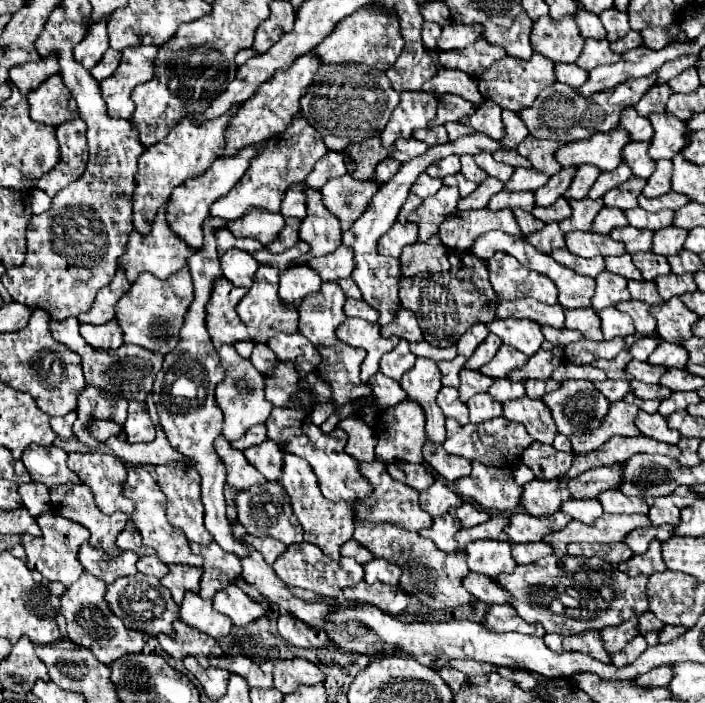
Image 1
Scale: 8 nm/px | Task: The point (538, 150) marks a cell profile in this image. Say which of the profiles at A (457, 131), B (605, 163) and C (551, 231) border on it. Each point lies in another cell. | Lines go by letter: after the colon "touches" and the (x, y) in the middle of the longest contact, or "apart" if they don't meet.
A: apart
B: touches (556, 158)
C: apart

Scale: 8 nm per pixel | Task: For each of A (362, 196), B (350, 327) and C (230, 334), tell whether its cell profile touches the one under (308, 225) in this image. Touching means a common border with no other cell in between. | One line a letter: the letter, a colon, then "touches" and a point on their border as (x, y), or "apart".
A: touches (330, 210)
B: apart
C: apart

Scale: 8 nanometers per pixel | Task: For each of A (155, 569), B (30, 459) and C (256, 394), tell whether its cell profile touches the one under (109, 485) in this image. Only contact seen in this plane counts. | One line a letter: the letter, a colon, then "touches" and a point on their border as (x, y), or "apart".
A: apart
B: touches (71, 469)
C: apart

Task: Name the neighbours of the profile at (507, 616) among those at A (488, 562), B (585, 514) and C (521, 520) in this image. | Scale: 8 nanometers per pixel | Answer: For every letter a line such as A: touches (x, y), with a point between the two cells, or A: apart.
A: apart
B: apart
C: apart

